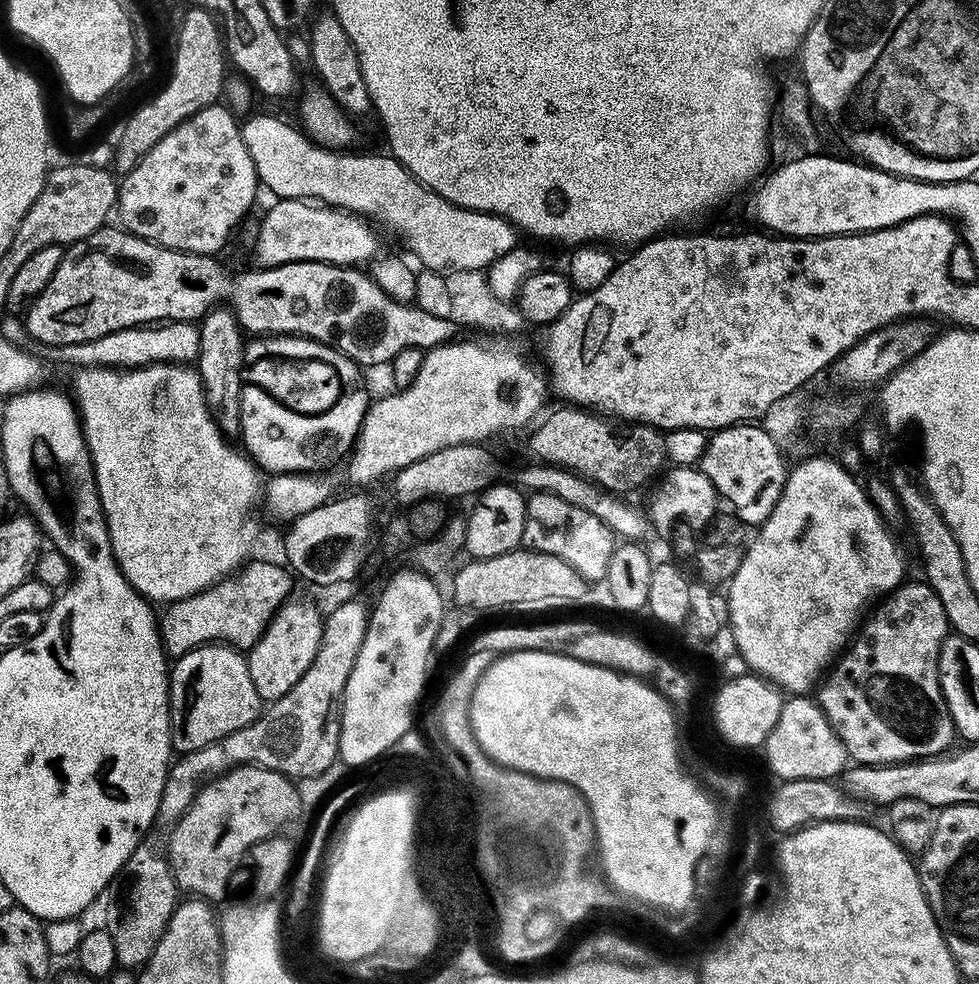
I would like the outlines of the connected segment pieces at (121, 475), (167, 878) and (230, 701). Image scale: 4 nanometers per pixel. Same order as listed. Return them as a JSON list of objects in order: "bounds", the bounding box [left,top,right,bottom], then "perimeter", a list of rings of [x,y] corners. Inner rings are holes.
[{"bounds":[70,362,262,606],"perimeter":[[[153,362],[138,368],[125,369],[80,366],[73,372],[76,373],[72,376],[70,392],[74,397],[76,411],[80,413],[80,423],[84,426],[84,440],[88,443],[88,453],[96,475],[96,489],[112,543],[112,555],[116,557],[116,565],[122,570],[124,577],[132,583],[133,590],[149,602],[161,600],[161,605],[167,606],[174,600],[190,598],[190,594],[198,594],[243,568],[253,555],[252,543],[260,532],[260,524],[252,515],[256,512],[256,503],[259,505],[262,500],[262,472],[239,447],[236,449],[232,445],[235,443],[225,436],[214,422],[206,406],[200,374],[195,367],[184,362]]]},{"bounds":[106,842,178,966],"perimeter":[[[142,842],[130,854],[128,861],[110,885],[112,905],[108,908],[106,927],[114,938],[114,954],[117,965],[143,966],[148,963],[168,923],[176,913],[178,885],[172,866],[163,851]]]},{"bounds":[168,642,262,754],"perimeter":[[[217,642],[203,644],[179,657],[170,668],[168,709],[172,747],[180,754],[202,750],[202,746],[250,726],[262,711],[262,701],[250,679],[245,653]]]}]

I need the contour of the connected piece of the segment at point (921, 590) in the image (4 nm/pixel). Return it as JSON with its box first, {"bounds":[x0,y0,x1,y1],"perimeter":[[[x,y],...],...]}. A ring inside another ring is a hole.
{"bounds":[819,582,957,764],"perimeter":[[[905,582],[875,605],[874,611],[863,621],[846,651],[831,665],[819,685],[820,709],[856,764],[902,764],[905,760],[926,760],[929,756],[949,751],[957,743],[956,724],[948,709],[939,674],[940,647],[950,635],[946,610],[942,610],[942,602],[932,587],[927,582],[919,583]]]}

